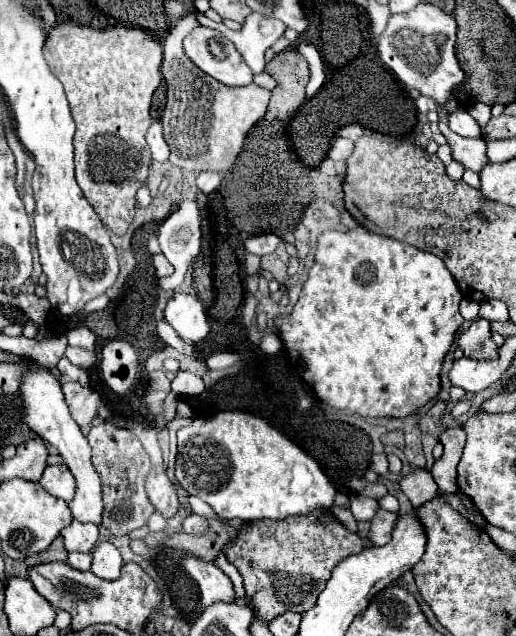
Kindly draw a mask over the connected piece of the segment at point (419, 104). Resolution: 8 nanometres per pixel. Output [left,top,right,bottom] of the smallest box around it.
[415,95,441,113]

